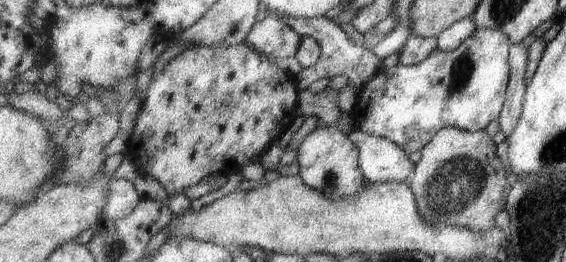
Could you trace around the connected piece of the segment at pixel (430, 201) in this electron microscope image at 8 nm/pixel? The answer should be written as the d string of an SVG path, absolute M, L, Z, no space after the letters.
M457 127L441 129L431 143L423 147L422 158L416 163L415 171L410 176L410 187L414 190L415 198L423 220L437 227L469 227L475 233L488 233L495 227L495 217L506 211L512 183L505 177L505 164L497 155L497 145L486 131L464 131Z

